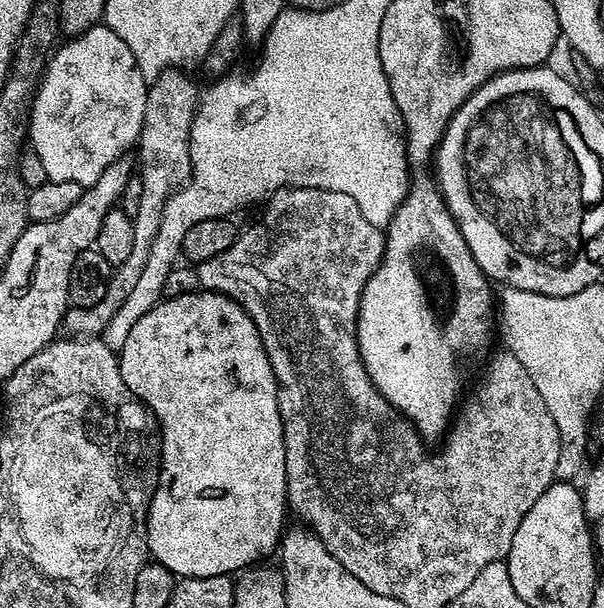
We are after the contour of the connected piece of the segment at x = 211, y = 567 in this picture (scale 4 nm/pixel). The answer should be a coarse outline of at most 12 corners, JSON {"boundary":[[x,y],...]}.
{"boundary":[[211,289],[118,353],[158,421],[146,548],[234,575],[284,532],[278,384]]}

